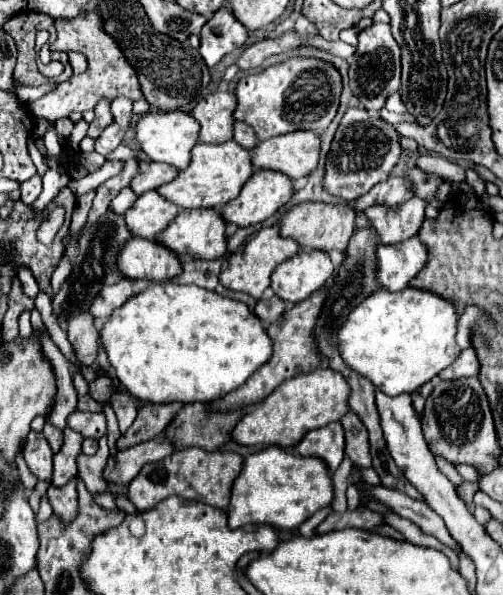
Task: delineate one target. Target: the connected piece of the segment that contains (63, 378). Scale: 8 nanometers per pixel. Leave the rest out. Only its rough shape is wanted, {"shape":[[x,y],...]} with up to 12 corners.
{"shape":[[43,335],[43,349],[57,373],[57,405],[49,423],[65,429],[67,415],[77,407],[71,367]]}

